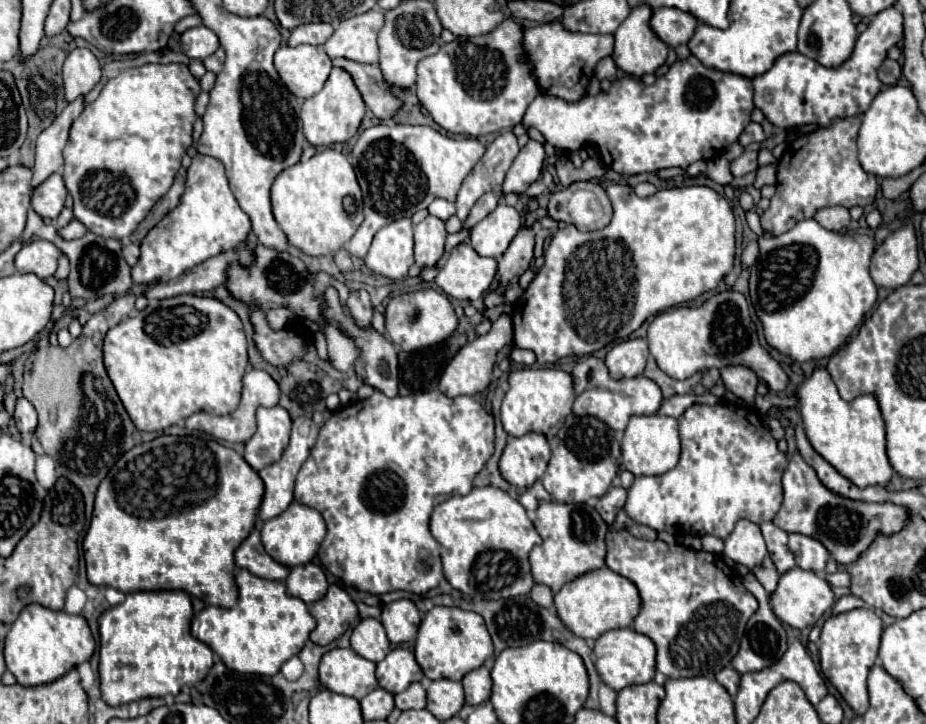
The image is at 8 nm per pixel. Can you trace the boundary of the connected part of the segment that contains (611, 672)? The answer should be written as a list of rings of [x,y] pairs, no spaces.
[[[611,629],[603,633],[593,647],[593,661],[597,673],[615,691],[621,691],[629,685],[643,685],[649,683],[655,675],[655,645],[649,637],[633,631],[633,629]]]

